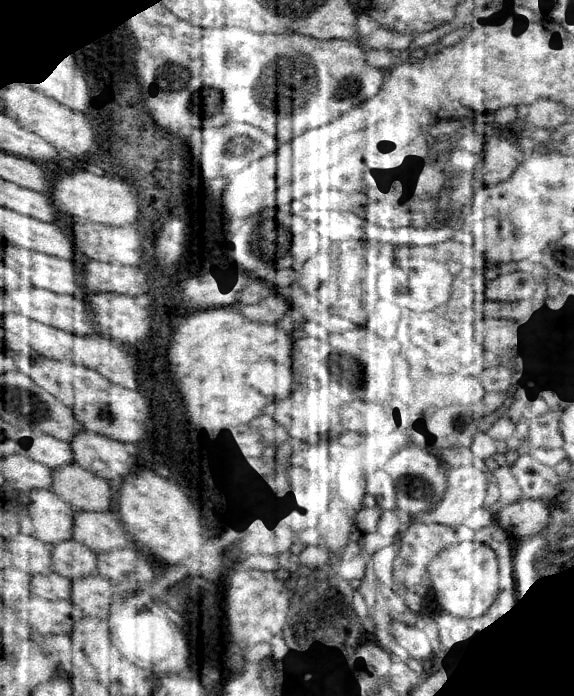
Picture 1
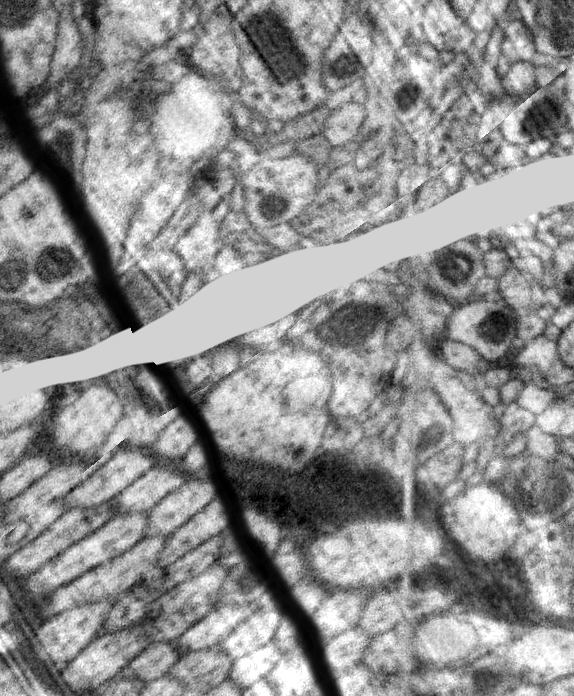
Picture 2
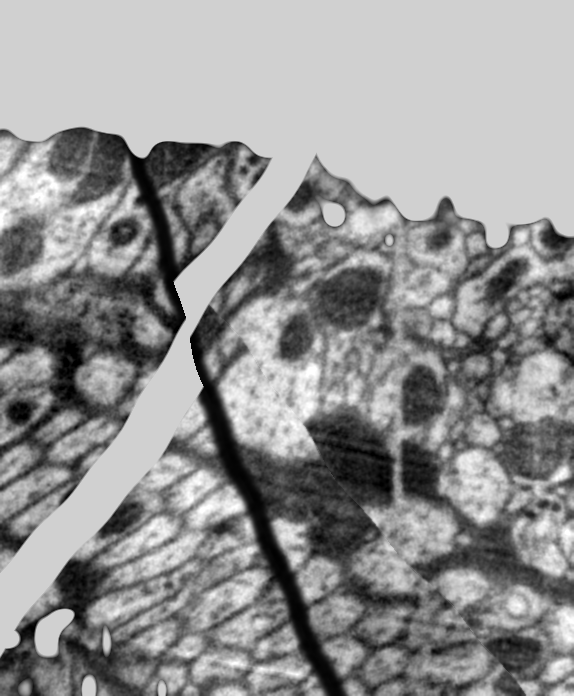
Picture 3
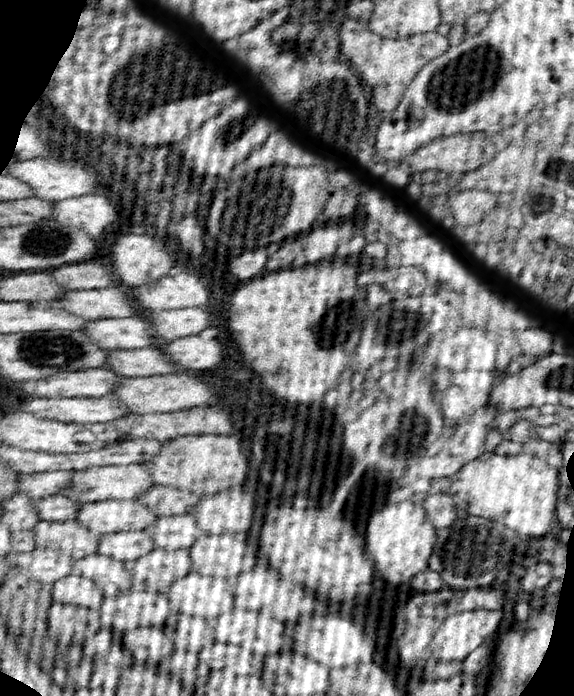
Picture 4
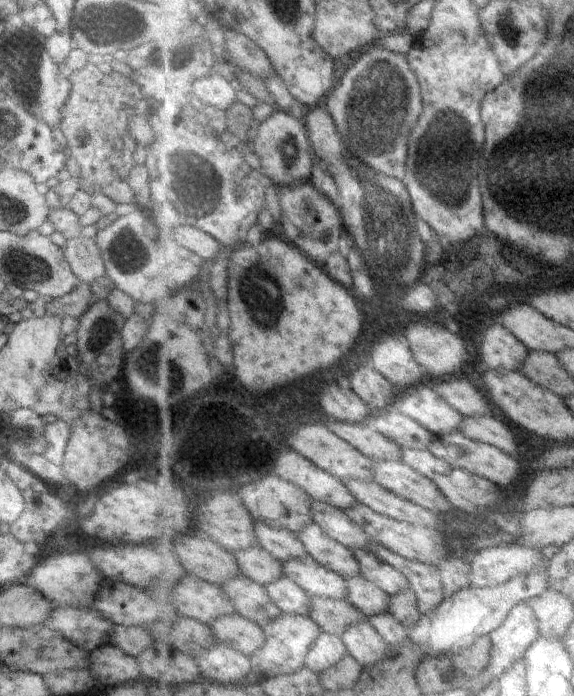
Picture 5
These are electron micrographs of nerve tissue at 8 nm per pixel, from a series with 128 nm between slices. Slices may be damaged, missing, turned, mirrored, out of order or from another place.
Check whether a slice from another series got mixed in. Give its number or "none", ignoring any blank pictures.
none

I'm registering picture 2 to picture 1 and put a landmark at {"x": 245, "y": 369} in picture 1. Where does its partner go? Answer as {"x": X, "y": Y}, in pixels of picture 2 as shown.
{"x": 280, "y": 411}

